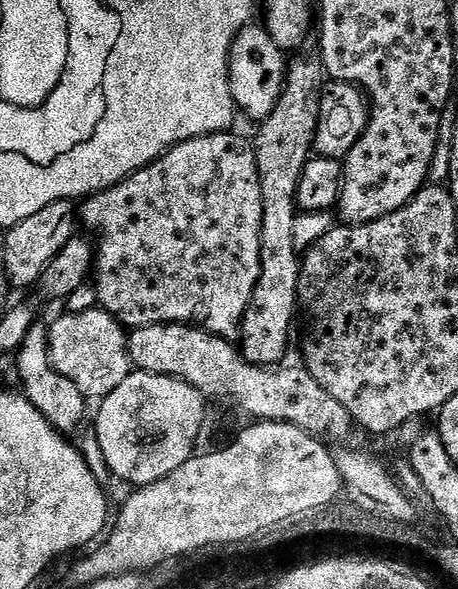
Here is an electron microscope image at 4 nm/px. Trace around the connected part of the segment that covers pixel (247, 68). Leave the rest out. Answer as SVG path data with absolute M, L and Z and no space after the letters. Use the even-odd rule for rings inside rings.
M250 24L241 29L229 49L229 87L234 107L249 118L260 120L271 116L285 87L286 51L271 40L264 25Z

